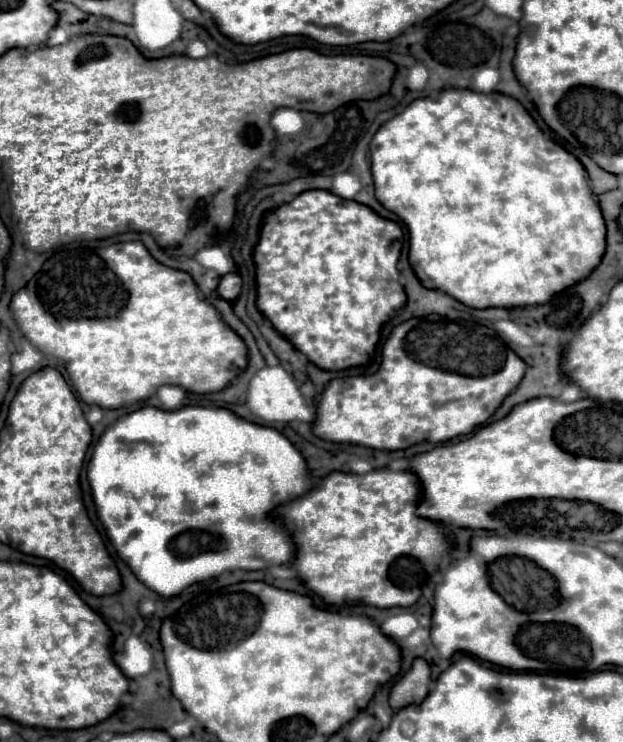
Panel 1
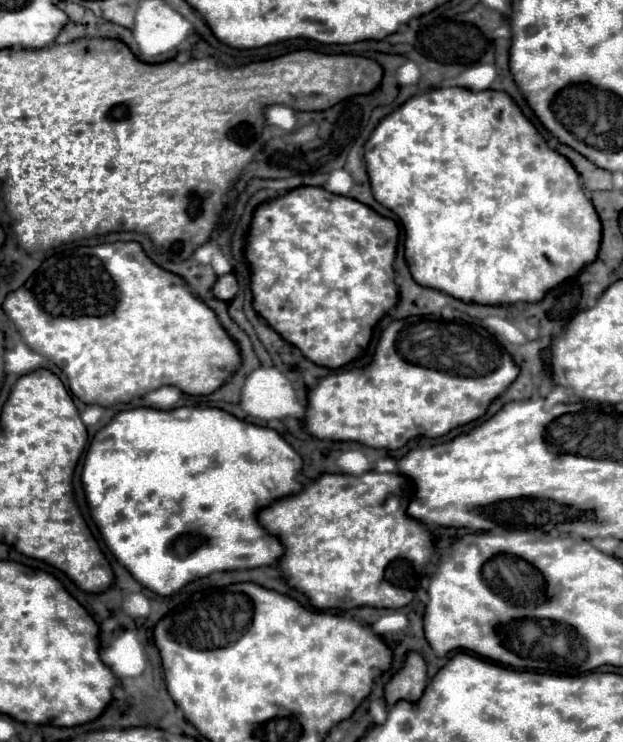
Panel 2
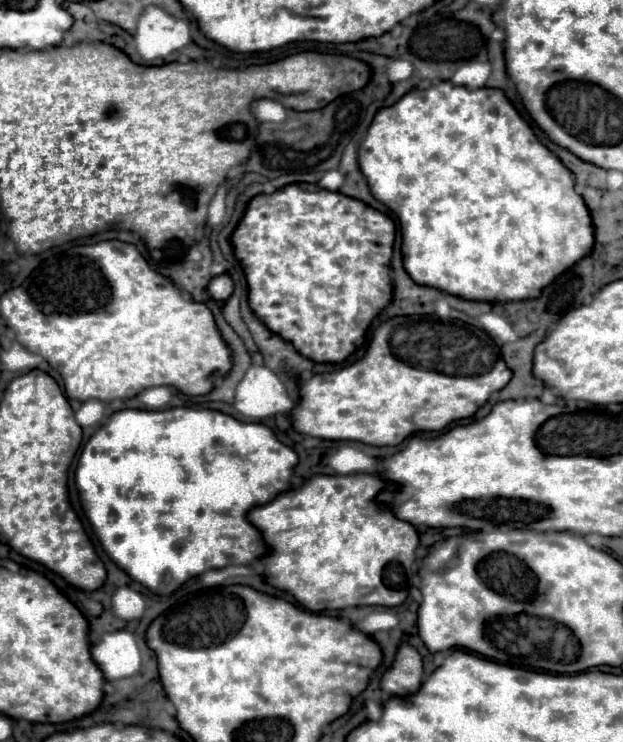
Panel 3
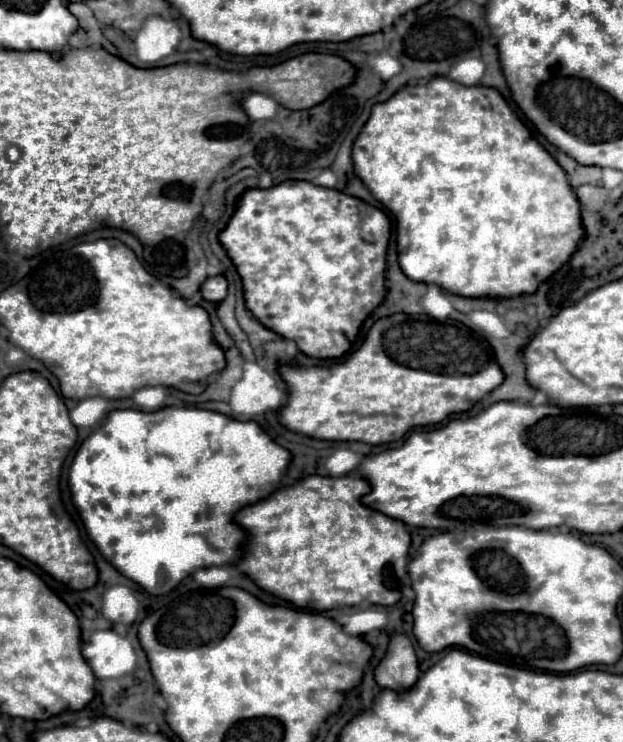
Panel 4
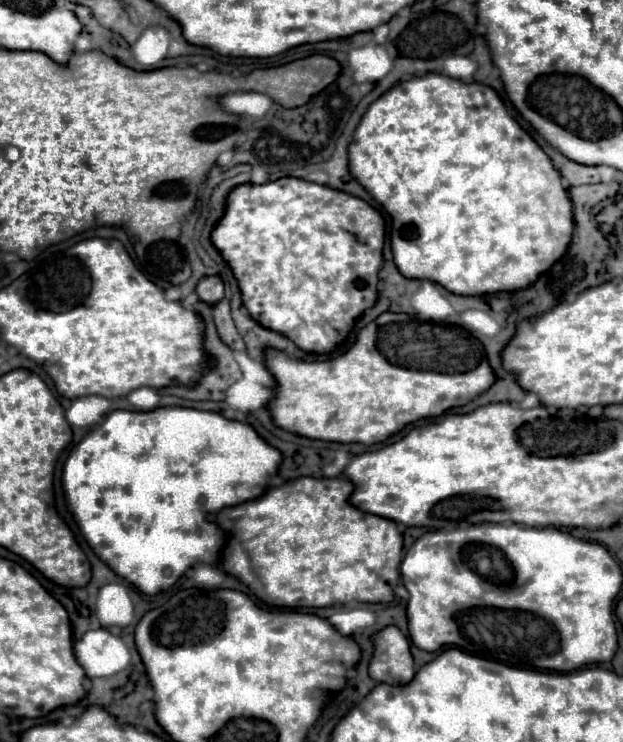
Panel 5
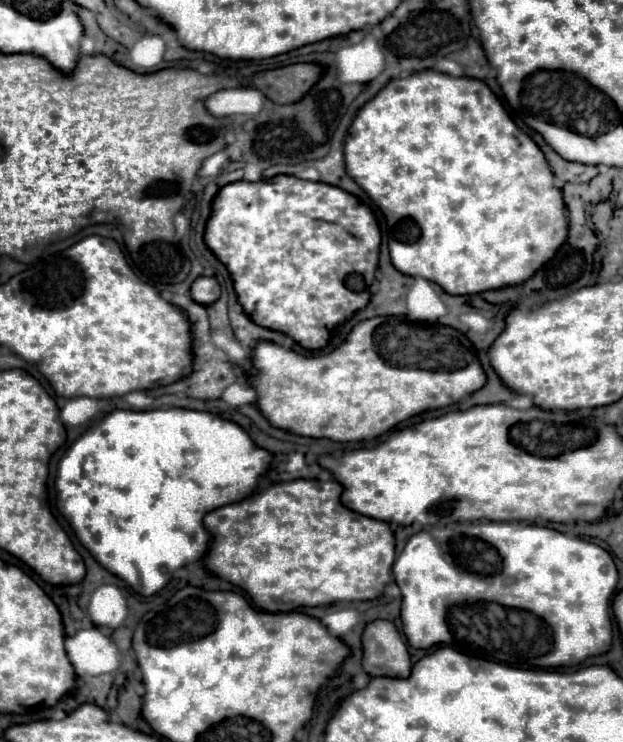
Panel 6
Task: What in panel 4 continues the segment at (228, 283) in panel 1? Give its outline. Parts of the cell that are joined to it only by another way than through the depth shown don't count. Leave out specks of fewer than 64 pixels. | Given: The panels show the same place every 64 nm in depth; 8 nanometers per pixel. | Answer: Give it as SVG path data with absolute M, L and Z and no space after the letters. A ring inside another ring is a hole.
M224 276L206 278L204 284L200 286L200 294L208 302L222 302L226 298L226 292L228 292L228 282Z

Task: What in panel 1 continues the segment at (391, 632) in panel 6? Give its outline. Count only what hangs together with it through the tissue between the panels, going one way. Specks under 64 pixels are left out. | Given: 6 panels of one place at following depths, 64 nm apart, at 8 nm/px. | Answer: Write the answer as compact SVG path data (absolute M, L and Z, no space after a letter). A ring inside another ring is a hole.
M416 658L410 670L390 688L392 710L404 708L408 704L420 704L428 694L428 684L430 684L430 668L424 658Z

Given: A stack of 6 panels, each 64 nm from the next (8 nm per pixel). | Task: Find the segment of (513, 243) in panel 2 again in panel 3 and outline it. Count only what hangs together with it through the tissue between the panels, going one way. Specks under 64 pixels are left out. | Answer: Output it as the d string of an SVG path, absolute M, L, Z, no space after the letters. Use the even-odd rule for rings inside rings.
M440 82L426 90L410 90L396 104L388 108L380 108L372 120L372 128L368 128L366 138L358 148L358 164L360 172L366 176L372 196L386 204L400 222L402 232L402 262L408 276L416 284L432 286L440 292L454 294L466 300L484 300L484 302L508 302L508 300L524 300L536 298L544 286L548 286L558 274L568 270L580 258L584 258L594 244L594 230L590 212L578 196L574 188L574 178L560 164L560 160L536 138L532 128L522 120L522 116L514 110L502 90L498 88L476 88L468 90L466 86L456 86L452 82Z

